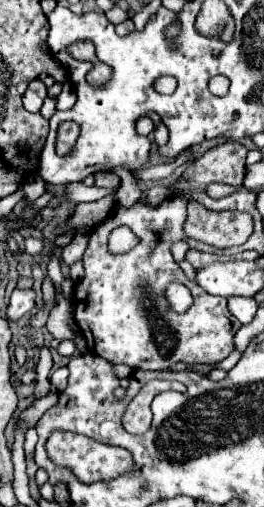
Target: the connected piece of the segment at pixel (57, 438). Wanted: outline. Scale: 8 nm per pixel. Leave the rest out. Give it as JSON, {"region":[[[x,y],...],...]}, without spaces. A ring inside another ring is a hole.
{"region":[[[54,430],[46,442],[46,452],[50,460],[62,468],[68,468],[82,484],[92,484],[92,482],[108,482],[118,476],[132,474],[136,464],[132,460],[132,454],[122,448],[122,446],[112,446],[112,444],[100,444],[88,436],[76,434],[76,432],[66,432],[66,430]]]}

